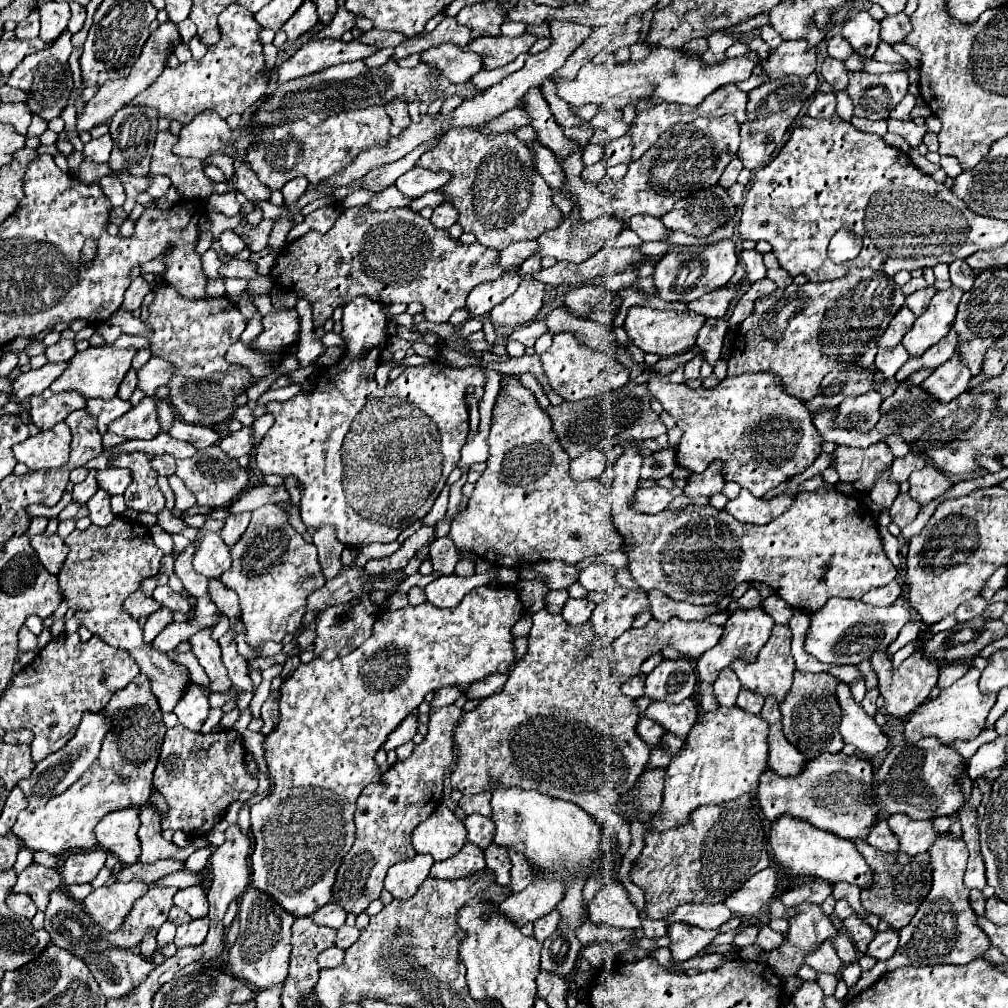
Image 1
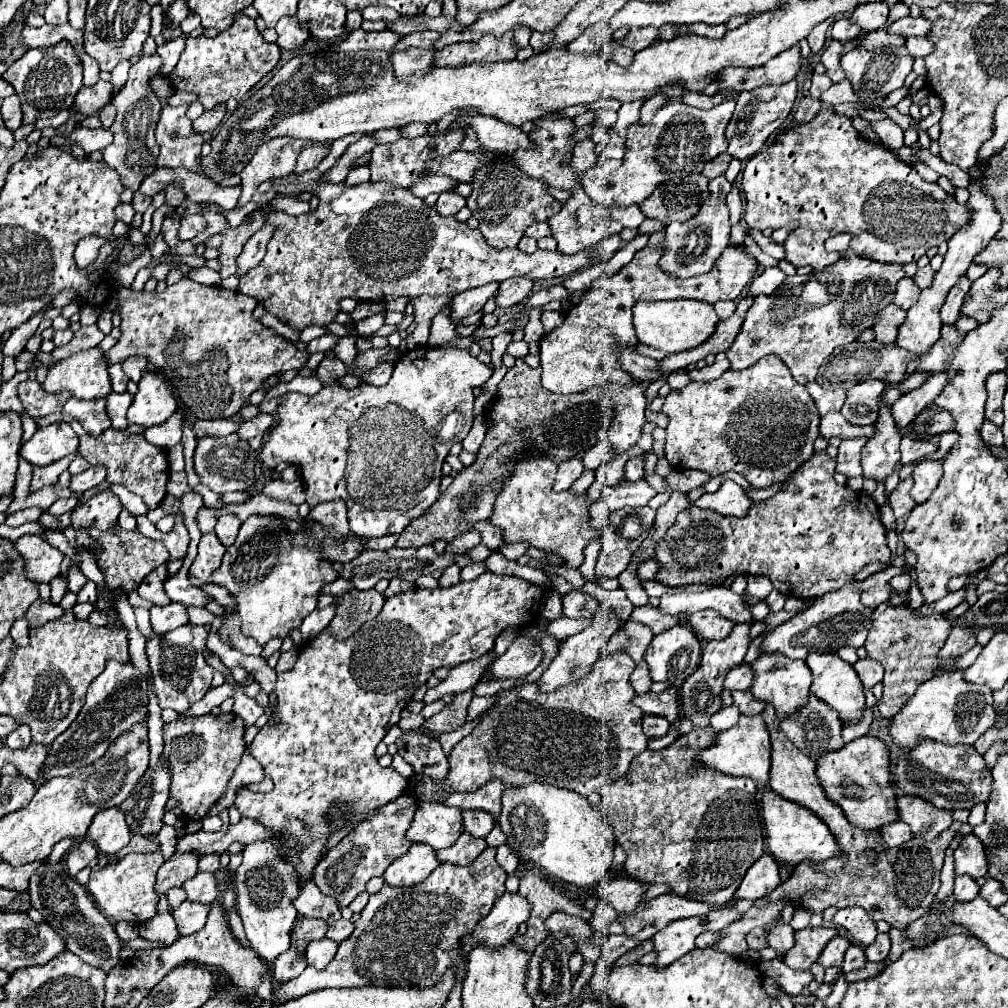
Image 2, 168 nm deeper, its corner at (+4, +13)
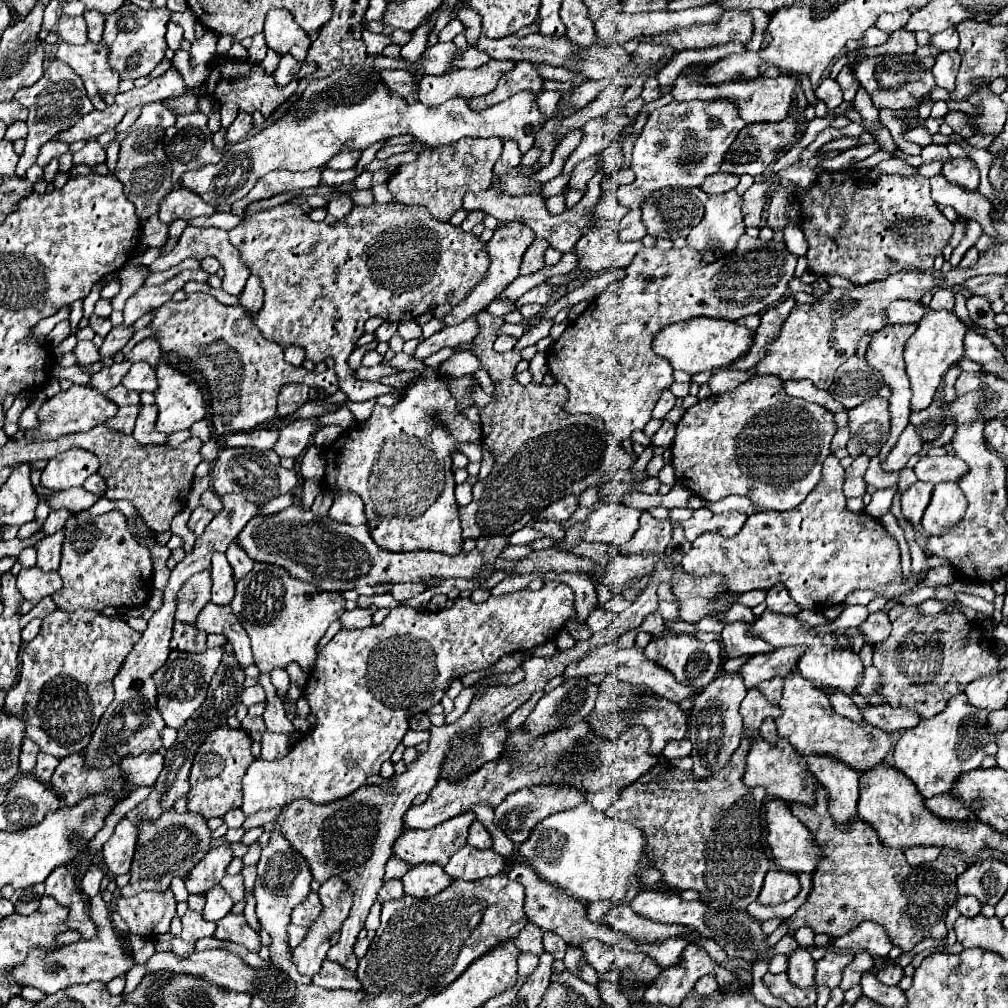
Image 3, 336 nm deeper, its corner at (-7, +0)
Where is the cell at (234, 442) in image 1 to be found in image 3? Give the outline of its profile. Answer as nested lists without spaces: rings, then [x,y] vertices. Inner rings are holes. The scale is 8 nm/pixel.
[[[317,418],[309,420],[293,420],[289,426],[281,430],[281,438],[277,442],[277,448],[273,448],[281,458],[297,458],[311,442],[313,434],[321,426],[317,424]]]

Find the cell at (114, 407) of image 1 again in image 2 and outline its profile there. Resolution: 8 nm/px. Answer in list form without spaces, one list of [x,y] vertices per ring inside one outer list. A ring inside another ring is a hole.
[[[108,393],[106,397],[106,413],[112,421],[112,427],[114,429],[124,429],[128,427],[128,421],[126,421],[126,409],[130,407],[130,401],[132,401],[132,395],[130,393]]]

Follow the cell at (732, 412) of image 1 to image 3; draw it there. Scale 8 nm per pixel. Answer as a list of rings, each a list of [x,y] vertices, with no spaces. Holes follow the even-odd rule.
[[[755,376],[729,394],[709,396],[691,406],[679,420],[671,446],[671,466],[675,468],[677,484],[689,488],[705,502],[717,502],[731,494],[747,496],[753,502],[755,512],[785,512],[797,508],[819,482],[821,466],[831,454],[831,440],[837,426],[829,410],[801,398],[781,394],[781,386],[783,382],[779,378]]]

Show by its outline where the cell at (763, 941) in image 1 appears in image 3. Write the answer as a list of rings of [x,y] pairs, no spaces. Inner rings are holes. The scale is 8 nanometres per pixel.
[[[799,948],[789,956],[789,980],[801,988],[815,986],[815,960],[807,948]]]

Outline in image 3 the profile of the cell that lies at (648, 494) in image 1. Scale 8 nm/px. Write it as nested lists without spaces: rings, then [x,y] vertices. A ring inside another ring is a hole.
[[[603,504],[587,516],[583,540],[611,546],[625,544],[639,528],[641,510],[623,504]]]

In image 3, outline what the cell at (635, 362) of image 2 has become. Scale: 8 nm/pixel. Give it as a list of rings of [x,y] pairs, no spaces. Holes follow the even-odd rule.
[[[663,390],[659,402],[655,404],[655,408],[653,408],[653,412],[651,412],[651,416],[657,418],[657,420],[665,420],[667,412],[669,412],[673,406],[675,406],[675,396],[671,394],[671,390]]]

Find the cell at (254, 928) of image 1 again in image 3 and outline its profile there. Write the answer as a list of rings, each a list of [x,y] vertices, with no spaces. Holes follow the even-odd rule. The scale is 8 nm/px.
[[[273,822],[266,823],[263,828],[269,830],[271,840],[265,846],[265,850],[261,852],[261,860],[257,864],[259,876],[257,876],[257,884],[255,884],[255,900],[257,900],[257,918],[273,940],[273,944],[269,946],[271,964],[279,970],[285,970],[297,984],[311,984],[311,978],[301,976],[291,962],[287,926],[289,926],[289,914],[291,914],[293,906],[297,906],[297,902],[303,902],[307,898],[313,876],[311,876],[311,870],[309,870],[305,858],[297,850],[293,850],[293,846],[285,840],[285,836],[275,828]]]

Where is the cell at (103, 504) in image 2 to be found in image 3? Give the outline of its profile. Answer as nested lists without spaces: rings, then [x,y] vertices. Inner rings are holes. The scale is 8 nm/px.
[[[117,510],[95,518],[91,518],[87,512],[69,516],[65,522],[59,576],[63,578],[63,588],[55,592],[51,600],[65,612],[79,608],[101,612],[105,606],[139,608],[147,604],[153,590],[153,562],[149,550],[137,544],[127,530],[125,514]]]

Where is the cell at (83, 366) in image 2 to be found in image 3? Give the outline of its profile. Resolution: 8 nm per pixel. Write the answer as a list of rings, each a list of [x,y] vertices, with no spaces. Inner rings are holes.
[[[73,384],[71,390],[67,392],[59,392],[57,396],[53,396],[51,400],[47,400],[39,412],[39,424],[31,430],[25,430],[25,438],[33,440],[33,438],[41,438],[41,440],[53,440],[65,434],[77,434],[77,432],[87,432],[99,424],[105,424],[109,418],[113,418],[117,414],[117,406],[113,406],[113,402],[109,402],[103,394],[93,392],[89,386],[77,386]]]

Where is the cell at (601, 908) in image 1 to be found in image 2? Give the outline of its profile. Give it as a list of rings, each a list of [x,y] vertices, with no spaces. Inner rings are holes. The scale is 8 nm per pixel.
[[[612,879],[598,885],[598,895],[606,899],[618,913],[632,913],[640,901],[646,885],[634,879]]]

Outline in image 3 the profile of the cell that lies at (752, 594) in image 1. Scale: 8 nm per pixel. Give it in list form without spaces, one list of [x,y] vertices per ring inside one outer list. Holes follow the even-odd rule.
[[[773,586],[767,592],[767,610],[771,612],[781,612],[781,614],[797,614],[801,612],[801,608],[793,602],[793,598],[789,598],[789,592],[785,590],[785,586]]]

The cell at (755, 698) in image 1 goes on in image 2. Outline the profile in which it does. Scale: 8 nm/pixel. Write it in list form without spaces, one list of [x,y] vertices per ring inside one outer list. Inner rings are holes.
[[[734,691],[732,699],[734,699],[734,705],[740,709],[740,713],[744,713],[744,715],[756,715],[756,713],[760,713],[762,707],[766,707],[762,701],[754,699],[754,695],[750,691]]]

